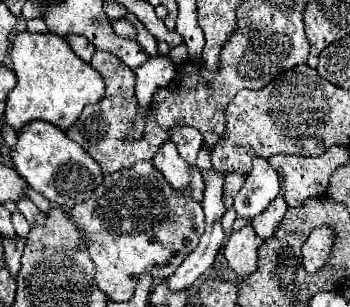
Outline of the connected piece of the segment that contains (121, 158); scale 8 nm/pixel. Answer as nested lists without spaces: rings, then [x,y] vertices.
[[[96,51],[92,55],[90,65],[104,77],[106,97],[96,105],[84,107],[80,119],[76,121],[76,125],[70,131],[66,131],[66,135],[72,141],[76,141],[78,145],[82,145],[98,161],[104,175],[116,173],[124,167],[132,167],[138,161],[152,161],[154,155],[158,153],[160,145],[164,145],[164,141],[170,141],[170,131],[166,131],[158,125],[156,107],[150,105],[144,115],[142,139],[128,137],[128,133],[132,131],[132,127],[138,119],[138,99],[136,99],[136,91],[134,91],[136,73],[132,69],[128,69],[128,65],[124,65],[118,57],[112,57],[112,53],[106,53],[106,51]]]

